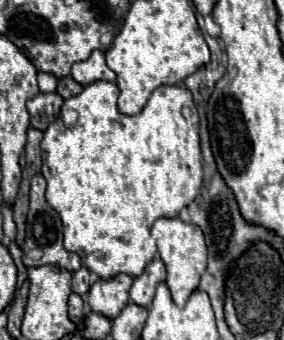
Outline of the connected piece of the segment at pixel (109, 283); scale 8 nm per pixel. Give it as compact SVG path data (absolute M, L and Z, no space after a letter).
M118 273L112 279L98 279L88 291L88 303L96 313L114 319L128 305L130 285L132 277L126 273Z

